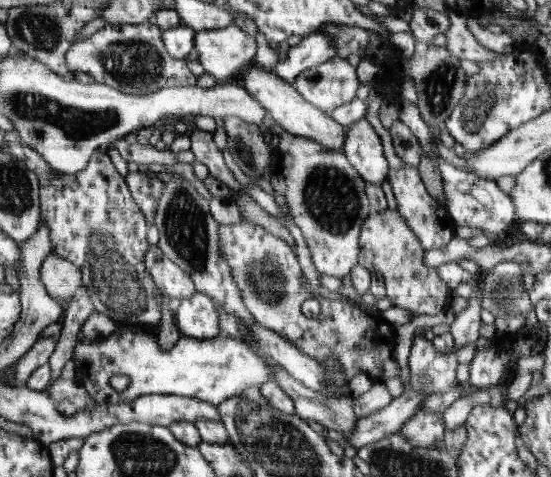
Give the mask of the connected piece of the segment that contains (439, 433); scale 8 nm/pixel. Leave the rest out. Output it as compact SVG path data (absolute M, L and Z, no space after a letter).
M418 410L402 427L403 439L413 446L428 448L445 439L445 421L442 412Z

